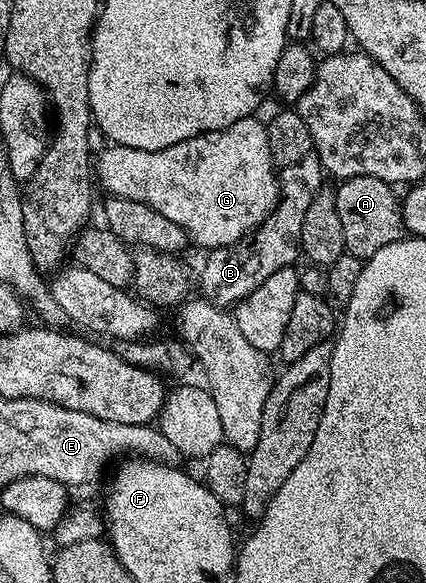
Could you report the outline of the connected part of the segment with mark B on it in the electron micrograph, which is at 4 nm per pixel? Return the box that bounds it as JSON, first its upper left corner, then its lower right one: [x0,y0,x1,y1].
[199,155,327,307]

